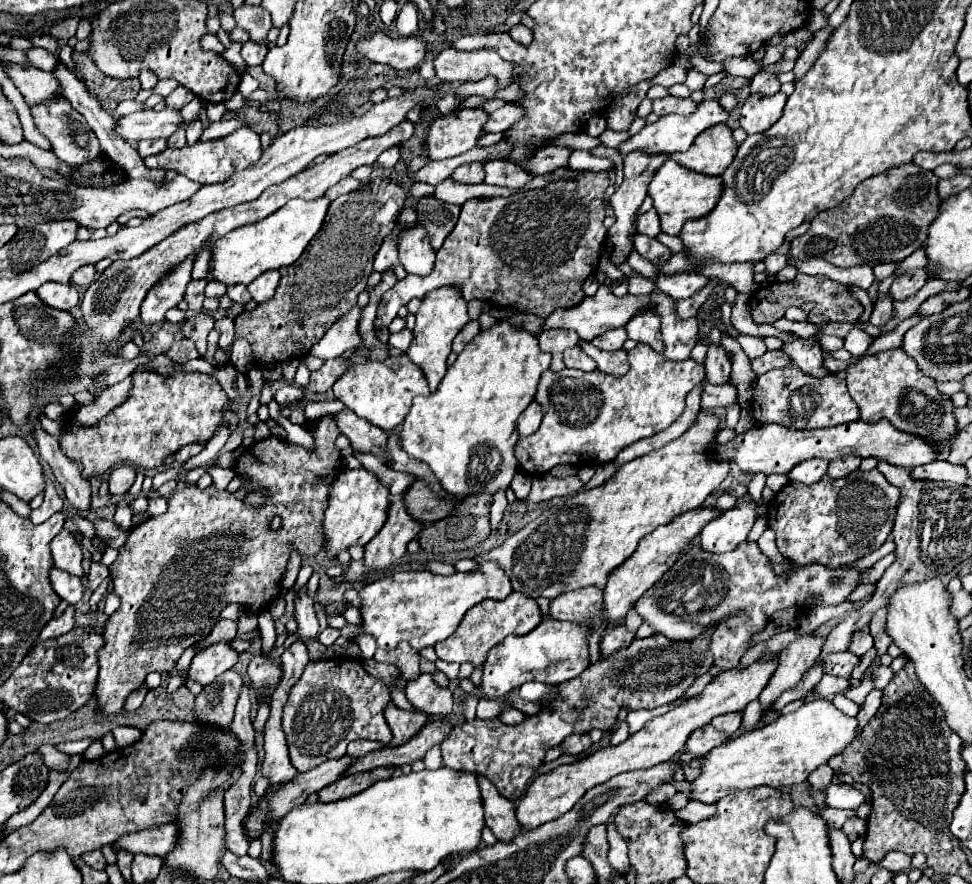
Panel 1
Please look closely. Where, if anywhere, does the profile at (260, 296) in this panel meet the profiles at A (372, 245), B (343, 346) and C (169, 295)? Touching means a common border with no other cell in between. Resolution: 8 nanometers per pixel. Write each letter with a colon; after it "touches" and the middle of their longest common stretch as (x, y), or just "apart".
A: touches (275, 289)
B: apart
C: apart

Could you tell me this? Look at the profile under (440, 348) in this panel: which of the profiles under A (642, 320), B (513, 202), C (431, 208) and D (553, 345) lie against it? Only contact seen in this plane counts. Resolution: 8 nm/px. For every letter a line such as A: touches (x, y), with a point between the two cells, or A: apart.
A: apart
B: touches (448, 285)
C: apart
D: apart

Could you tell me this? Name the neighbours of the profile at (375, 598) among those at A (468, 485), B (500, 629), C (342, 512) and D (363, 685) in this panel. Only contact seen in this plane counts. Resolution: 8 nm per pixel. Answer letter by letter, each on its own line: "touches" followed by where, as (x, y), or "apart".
A: apart
B: touches (466, 614)
C: apart
D: apart

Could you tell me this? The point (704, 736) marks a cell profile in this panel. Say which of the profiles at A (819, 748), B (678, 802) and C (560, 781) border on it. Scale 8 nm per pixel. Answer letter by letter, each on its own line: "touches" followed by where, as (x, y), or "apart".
A: touches (712, 748)
B: apart
C: touches (692, 732)

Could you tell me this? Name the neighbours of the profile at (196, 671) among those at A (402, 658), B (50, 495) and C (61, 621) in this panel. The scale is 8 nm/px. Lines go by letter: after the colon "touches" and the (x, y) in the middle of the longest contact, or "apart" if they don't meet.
A: apart
B: apart
C: apart

